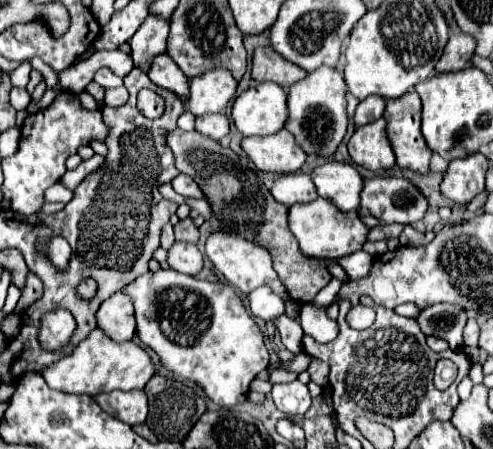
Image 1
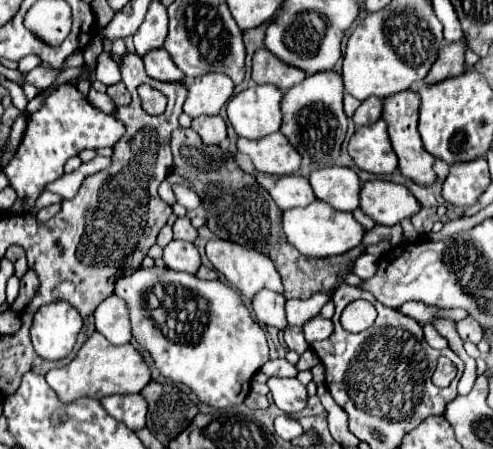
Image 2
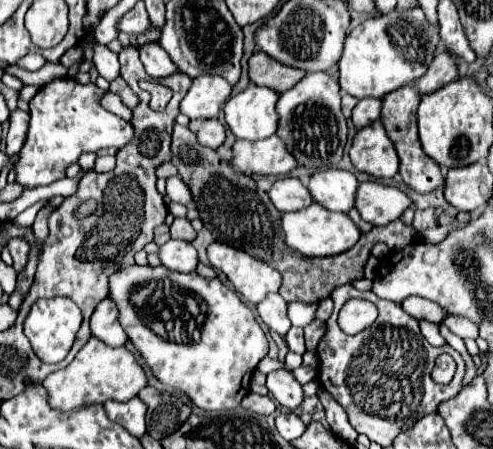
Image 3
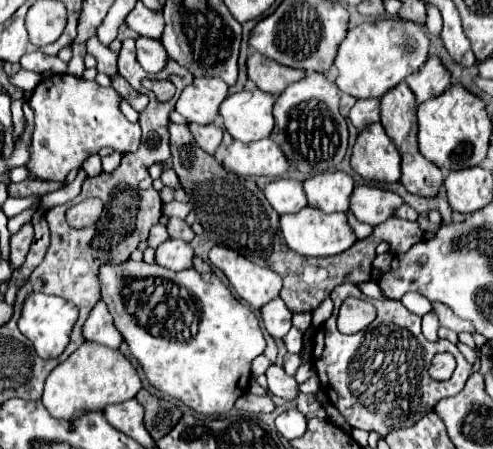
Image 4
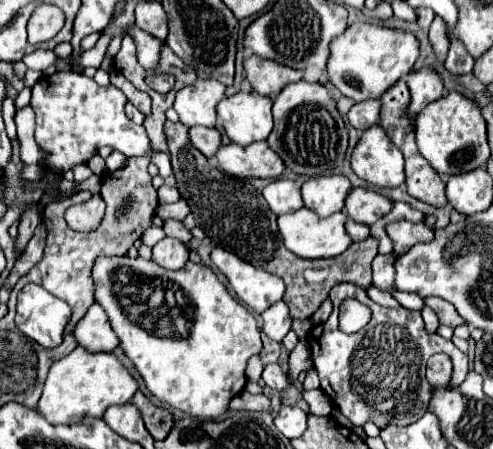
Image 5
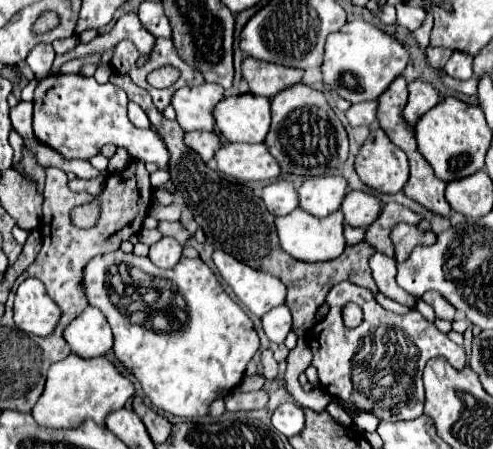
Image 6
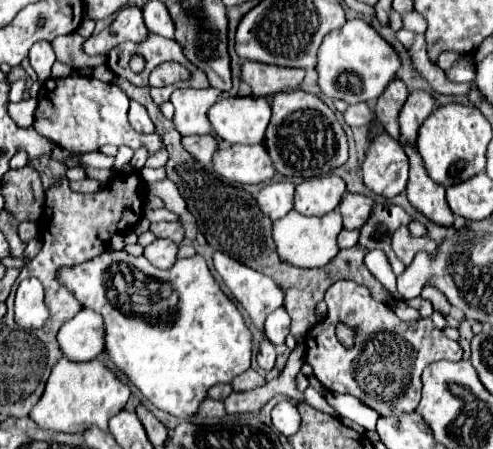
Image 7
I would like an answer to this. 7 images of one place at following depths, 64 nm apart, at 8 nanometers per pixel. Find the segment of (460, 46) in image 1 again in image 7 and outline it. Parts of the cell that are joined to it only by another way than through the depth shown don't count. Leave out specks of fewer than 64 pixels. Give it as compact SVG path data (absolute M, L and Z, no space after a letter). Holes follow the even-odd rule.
M412 92L406 100L406 104L400 110L400 146L412 146L416 148L416 138L418 138L418 130L422 126L422 122L432 114L434 110L434 100L428 92Z

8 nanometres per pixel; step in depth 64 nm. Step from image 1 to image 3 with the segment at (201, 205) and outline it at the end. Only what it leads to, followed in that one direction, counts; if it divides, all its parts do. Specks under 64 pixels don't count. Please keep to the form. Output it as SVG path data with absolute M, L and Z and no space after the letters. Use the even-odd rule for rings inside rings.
M178 176L166 178L166 194L174 202L180 202L180 204L190 204L192 202L192 194L188 192L188 186Z

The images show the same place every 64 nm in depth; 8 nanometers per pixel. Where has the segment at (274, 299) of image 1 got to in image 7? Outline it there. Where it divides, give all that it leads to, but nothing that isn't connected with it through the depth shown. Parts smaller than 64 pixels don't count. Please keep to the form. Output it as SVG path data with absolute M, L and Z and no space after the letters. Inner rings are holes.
M278 308L274 310L268 318L266 318L266 336L268 340L278 346L278 344L284 344L284 338L288 336L290 332L290 316L284 308Z

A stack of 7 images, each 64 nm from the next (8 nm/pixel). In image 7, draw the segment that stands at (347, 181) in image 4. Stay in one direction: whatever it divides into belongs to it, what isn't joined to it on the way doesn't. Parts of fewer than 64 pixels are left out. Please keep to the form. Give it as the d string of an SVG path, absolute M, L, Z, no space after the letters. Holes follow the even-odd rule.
M338 176L310 178L294 190L294 210L304 216L324 216L334 210L346 190L346 184Z

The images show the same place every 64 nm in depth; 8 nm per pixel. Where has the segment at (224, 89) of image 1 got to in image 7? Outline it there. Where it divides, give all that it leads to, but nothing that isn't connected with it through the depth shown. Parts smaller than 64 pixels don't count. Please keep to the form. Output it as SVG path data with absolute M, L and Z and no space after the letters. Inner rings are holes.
M180 88L172 92L172 104L176 110L172 122L180 136L202 136L212 132L206 112L220 98L220 94L222 92L216 88Z

